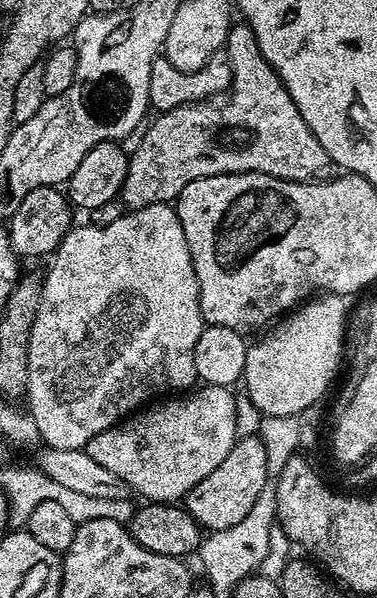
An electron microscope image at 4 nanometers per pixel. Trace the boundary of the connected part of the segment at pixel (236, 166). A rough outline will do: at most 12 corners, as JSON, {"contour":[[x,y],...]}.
{"contour":[[248,24],[221,108],[162,112],[129,153],[126,209],[187,182],[316,180],[331,161]]}

